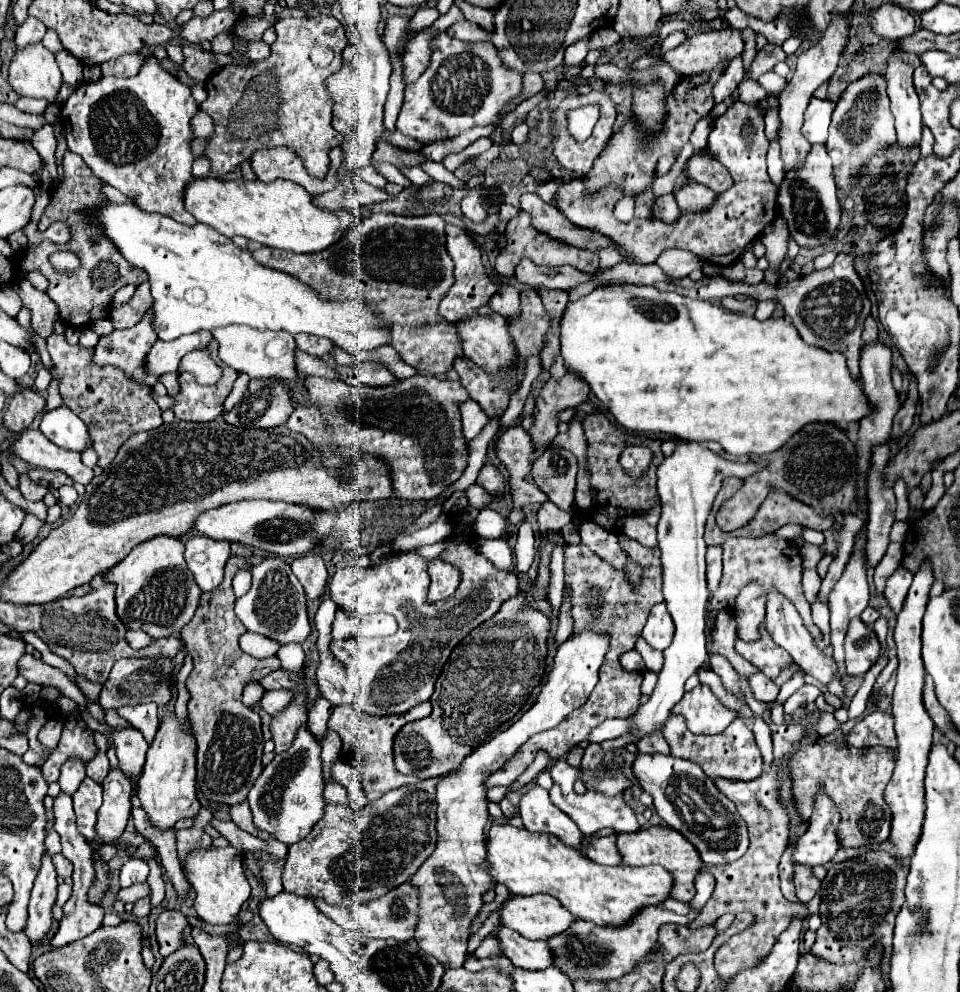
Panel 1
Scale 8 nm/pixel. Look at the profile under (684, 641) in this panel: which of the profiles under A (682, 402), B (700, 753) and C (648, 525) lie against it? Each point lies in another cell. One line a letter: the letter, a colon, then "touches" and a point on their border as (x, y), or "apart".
A: touches (691, 441)
B: touches (665, 722)
C: touches (658, 521)

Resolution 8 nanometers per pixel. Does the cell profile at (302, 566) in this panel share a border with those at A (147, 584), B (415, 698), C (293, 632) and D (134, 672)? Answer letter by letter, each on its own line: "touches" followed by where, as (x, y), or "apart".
A: apart
B: touches (326, 585)
C: touches (299, 582)
D: apart

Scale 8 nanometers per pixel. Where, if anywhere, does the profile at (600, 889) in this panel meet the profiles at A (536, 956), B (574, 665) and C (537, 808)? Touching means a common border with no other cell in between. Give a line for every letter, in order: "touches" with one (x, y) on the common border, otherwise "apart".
A: apart
B: touches (486, 860)
C: touches (552, 835)

